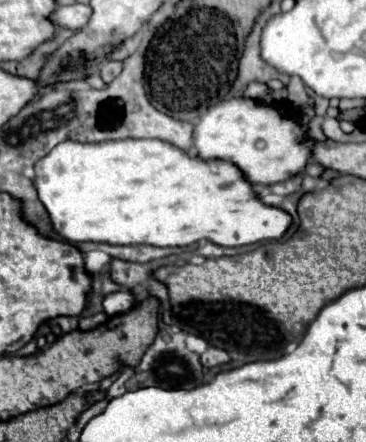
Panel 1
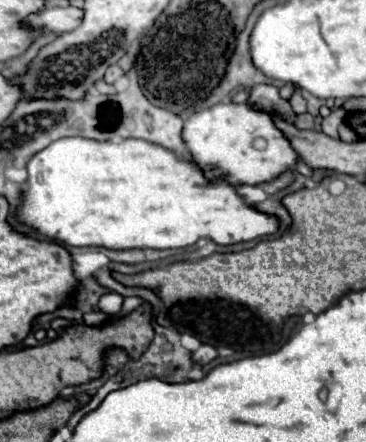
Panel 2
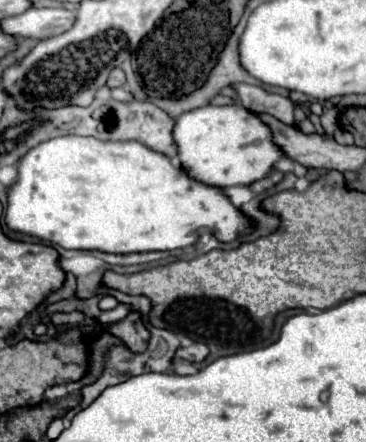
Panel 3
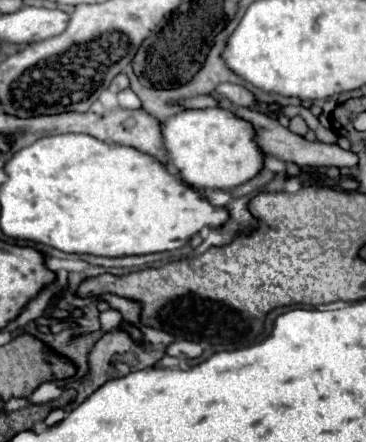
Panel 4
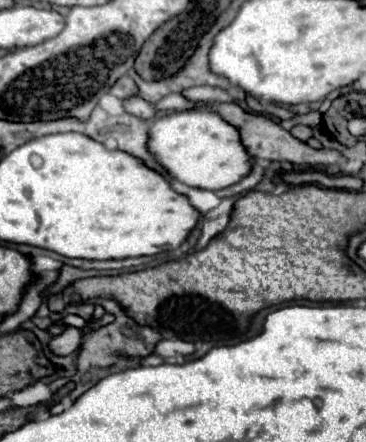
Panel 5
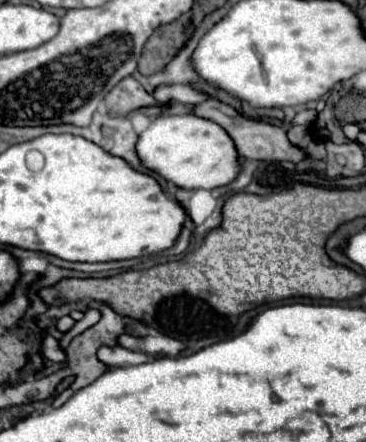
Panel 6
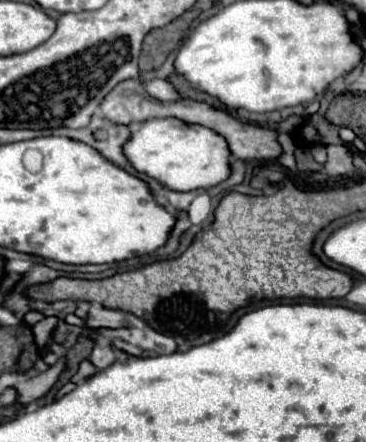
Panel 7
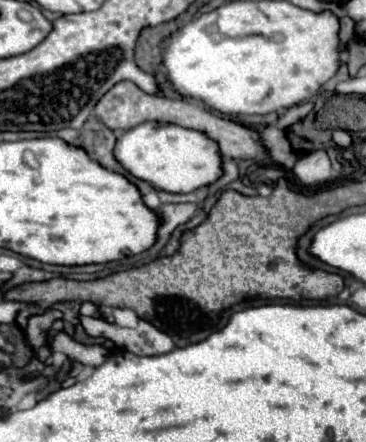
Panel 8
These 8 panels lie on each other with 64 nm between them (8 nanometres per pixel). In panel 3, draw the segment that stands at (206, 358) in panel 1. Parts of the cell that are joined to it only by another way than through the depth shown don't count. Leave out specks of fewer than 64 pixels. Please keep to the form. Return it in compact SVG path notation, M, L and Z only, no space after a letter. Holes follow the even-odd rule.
M192 344L188 348L180 348L176 354L188 362L204 362L206 356L210 354L210 350L206 344Z

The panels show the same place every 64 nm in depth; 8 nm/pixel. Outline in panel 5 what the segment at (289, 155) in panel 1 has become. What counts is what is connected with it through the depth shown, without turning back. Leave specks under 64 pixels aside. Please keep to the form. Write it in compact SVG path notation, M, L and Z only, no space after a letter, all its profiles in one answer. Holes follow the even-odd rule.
M208 110L174 112L154 120L148 148L172 178L206 190L222 190L240 182L252 172L254 162L252 156L244 152L244 144L240 144L236 128L232 128L232 124L224 124L216 112Z

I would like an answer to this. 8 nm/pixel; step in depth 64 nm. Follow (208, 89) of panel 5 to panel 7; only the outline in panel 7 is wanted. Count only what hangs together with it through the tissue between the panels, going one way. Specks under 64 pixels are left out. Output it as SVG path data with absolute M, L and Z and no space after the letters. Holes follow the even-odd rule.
M150 80L144 88L148 90L150 96L154 96L158 100L182 100L176 86L168 80Z

